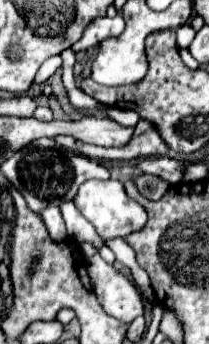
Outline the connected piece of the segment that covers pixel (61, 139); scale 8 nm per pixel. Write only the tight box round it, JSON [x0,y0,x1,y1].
[55,118,169,160]

